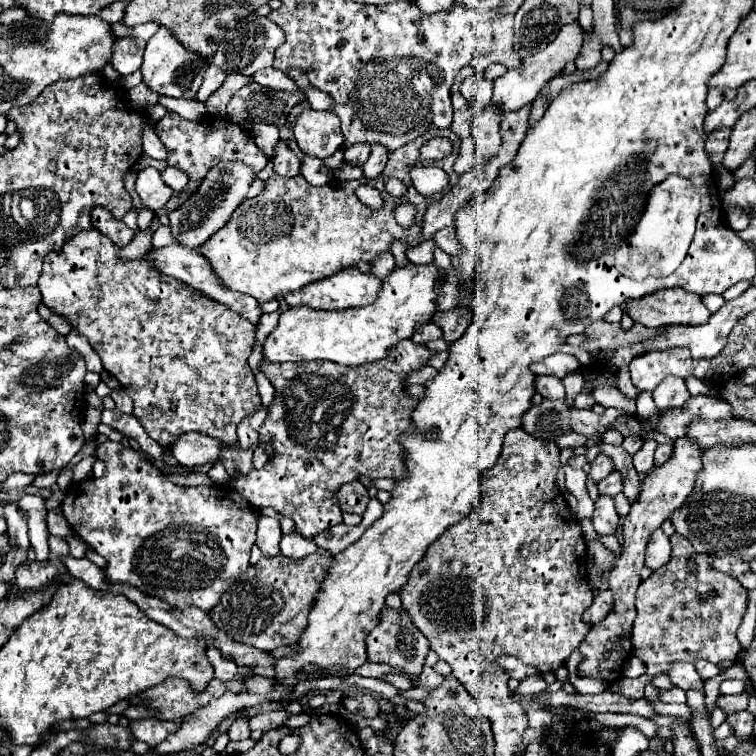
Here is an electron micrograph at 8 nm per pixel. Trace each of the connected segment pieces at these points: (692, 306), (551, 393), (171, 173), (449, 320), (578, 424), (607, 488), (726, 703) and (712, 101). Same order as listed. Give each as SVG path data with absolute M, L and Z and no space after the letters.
M679 287L663 289L641 299L627 299L623 311L649 329L663 325L703 325L709 319L709 309L701 297L685 293Z
M537 377L535 381L537 393L541 393L545 399L565 399L565 387L559 377Z
M167 167L163 173L163 181L173 189L173 191L183 191L183 187L187 185L187 175L183 175L183 171L175 169L175 167Z
M457 305L455 309L435 311L431 321L441 327L441 331L443 331L441 339L447 345L451 345L455 339L459 339L465 333L467 325L471 323L471 311L469 311L467 305Z
M571 408L571 431L581 433L588 439L595 435L601 435L619 416L615 414L617 410L606 409L603 415L594 413L592 410L580 410Z
M613 471L611 475L607 475L603 481L599 481L599 493L601 495L617 495L623 491L623 477L619 471Z
M743 691L739 695L719 695L717 703L715 703L719 709L723 709L725 713L737 713L737 711L743 711L747 709L749 705L749 691Z
M709 89L707 107L709 109L715 109L725 99L735 99L735 89Z

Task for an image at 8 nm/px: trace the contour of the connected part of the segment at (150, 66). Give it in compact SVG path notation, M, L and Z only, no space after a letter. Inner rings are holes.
M165 27L159 29L145 45L145 59L141 65L143 83L151 91L157 91L159 95L195 99L203 83L205 69L207 69L207 59L199 59L199 55L191 55L191 51L187 51L181 43L175 43L175 39L171 39L171 33L165 31Z

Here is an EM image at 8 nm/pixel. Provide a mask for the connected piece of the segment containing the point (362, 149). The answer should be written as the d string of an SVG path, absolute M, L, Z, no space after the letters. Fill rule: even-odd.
M357 143L355 147L345 151L345 163L347 165L363 165L369 157L369 151L371 151L371 147L367 147L365 143Z

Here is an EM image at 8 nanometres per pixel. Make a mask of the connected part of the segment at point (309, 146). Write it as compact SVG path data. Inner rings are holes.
M305 109L293 125L293 135L305 155L319 159L331 157L343 143L339 117L331 115L331 111Z

